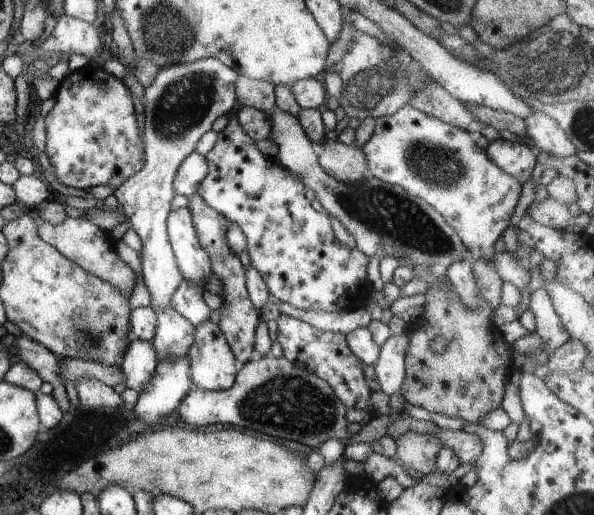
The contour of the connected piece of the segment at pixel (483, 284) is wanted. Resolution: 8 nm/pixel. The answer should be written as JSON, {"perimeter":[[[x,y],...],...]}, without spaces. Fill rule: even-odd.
{"perimeter":[[[480,258],[477,259],[472,266],[472,271],[475,277],[475,280],[477,281],[477,284],[480,286],[480,293],[481,293],[481,301],[480,301],[480,307],[477,312],[469,312],[465,309],[465,307],[461,304],[459,295],[455,292],[453,289],[453,285],[451,283],[451,289],[450,290],[441,290],[441,289],[429,289],[425,292],[425,296],[427,297],[427,303],[425,305],[425,312],[424,315],[421,318],[418,318],[417,320],[414,320],[411,323],[408,323],[410,329],[408,329],[407,333],[409,335],[409,350],[406,354],[405,359],[405,378],[403,381],[403,384],[401,385],[401,388],[399,391],[402,393],[405,401],[408,404],[412,404],[413,406],[424,408],[425,410],[428,410],[432,413],[445,413],[448,415],[451,415],[452,417],[457,417],[460,419],[463,419],[464,421],[469,422],[470,424],[474,424],[480,419],[483,415],[486,415],[489,411],[498,409],[501,407],[501,403],[503,400],[503,393],[504,393],[504,384],[505,379],[512,373],[512,371],[515,369],[514,363],[513,363],[513,353],[514,349],[512,345],[510,345],[510,340],[507,338],[506,331],[499,327],[492,319],[490,319],[490,315],[493,313],[493,311],[501,304],[501,287],[503,283],[502,277],[500,277],[500,274],[497,272],[497,270],[494,269],[494,266],[491,264],[489,259],[486,258]],[[437,336],[444,337],[448,339],[449,345],[448,349],[443,354],[436,354],[432,352],[432,349],[430,349],[430,341],[434,339]]]}

